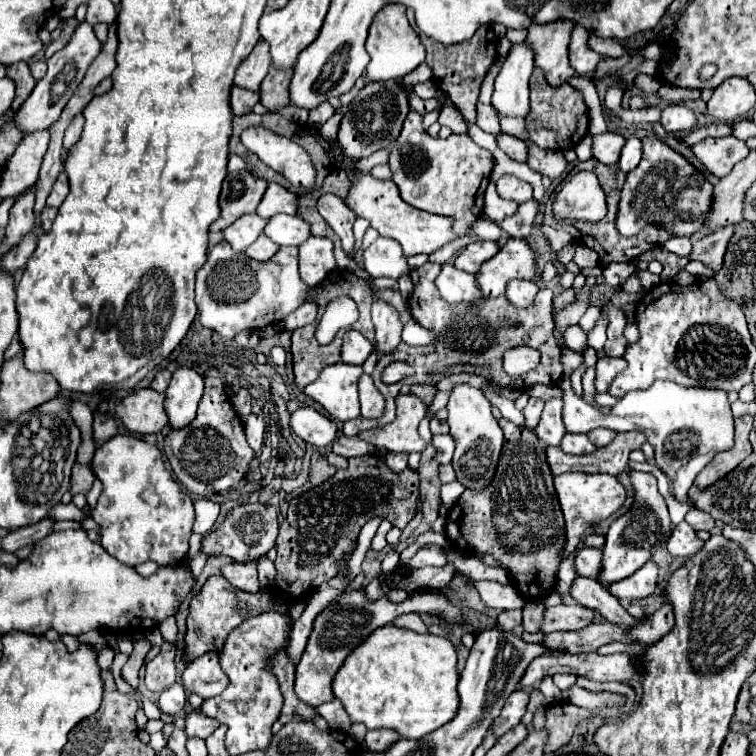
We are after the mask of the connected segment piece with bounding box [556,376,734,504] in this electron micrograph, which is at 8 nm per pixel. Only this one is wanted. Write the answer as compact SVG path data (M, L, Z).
M562 376L556 384L562 390L562 400L564 400L564 410L562 410L562 420L566 426L566 432L572 434L586 434L594 428L610 428L610 430L640 430L646 434L648 442L656 450L656 466L672 480L674 488L674 498L684 504L692 504L688 498L688 492L692 488L694 478L698 472L712 460L714 454L728 450L734 446L734 420L732 420L732 410L726 392L722 390L708 390L708 388L682 388L674 382L656 382L648 390L632 390L626 396L622 396L616 406L610 410L610 414L602 414L600 408L590 406L582 396L576 396L572 386L570 386L570 376Z

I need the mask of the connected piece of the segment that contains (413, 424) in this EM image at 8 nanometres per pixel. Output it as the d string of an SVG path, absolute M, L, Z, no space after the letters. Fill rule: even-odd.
M400 394L396 398L396 406L398 416L392 424L376 430L364 430L358 434L358 438L390 452L422 452L426 448L426 442L418 436L418 424L426 414L426 404L414 394Z

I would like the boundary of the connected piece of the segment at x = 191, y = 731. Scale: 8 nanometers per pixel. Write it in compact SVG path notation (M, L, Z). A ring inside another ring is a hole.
M192 712L186 718L186 728L184 732L188 736L198 736L198 738L208 738L216 728L220 726L218 720L206 716L204 712Z

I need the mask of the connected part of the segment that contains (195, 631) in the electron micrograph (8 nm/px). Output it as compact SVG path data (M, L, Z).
M212 576L204 586L202 590L192 598L190 602L190 614L186 618L186 636L184 636L184 656L182 656L182 662L184 664L190 664L192 660L196 660L198 656L206 654L206 652L218 652L228 634L238 626L242 624L242 620L250 618L250 616L258 616L262 612L268 612L268 610L278 610L282 614L288 614L288 608L286 606L276 606L270 596L266 592L258 592L258 594L246 594L246 592L240 592L240 602L238 602L238 592L234 586L230 586L226 582L226 578L222 576Z

